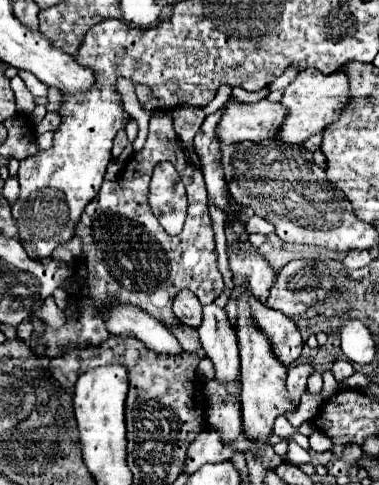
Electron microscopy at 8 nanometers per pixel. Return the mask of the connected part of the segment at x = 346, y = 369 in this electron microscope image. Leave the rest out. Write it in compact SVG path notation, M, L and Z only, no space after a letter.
M338 360L338 362L334 362L334 366L330 368L330 372L334 374L334 378L336 378L336 382L338 382L338 390L342 390L342 388L346 388L346 386L342 384L342 380L346 380L348 376L354 374L354 366L352 366L350 362L346 362L346 360Z

